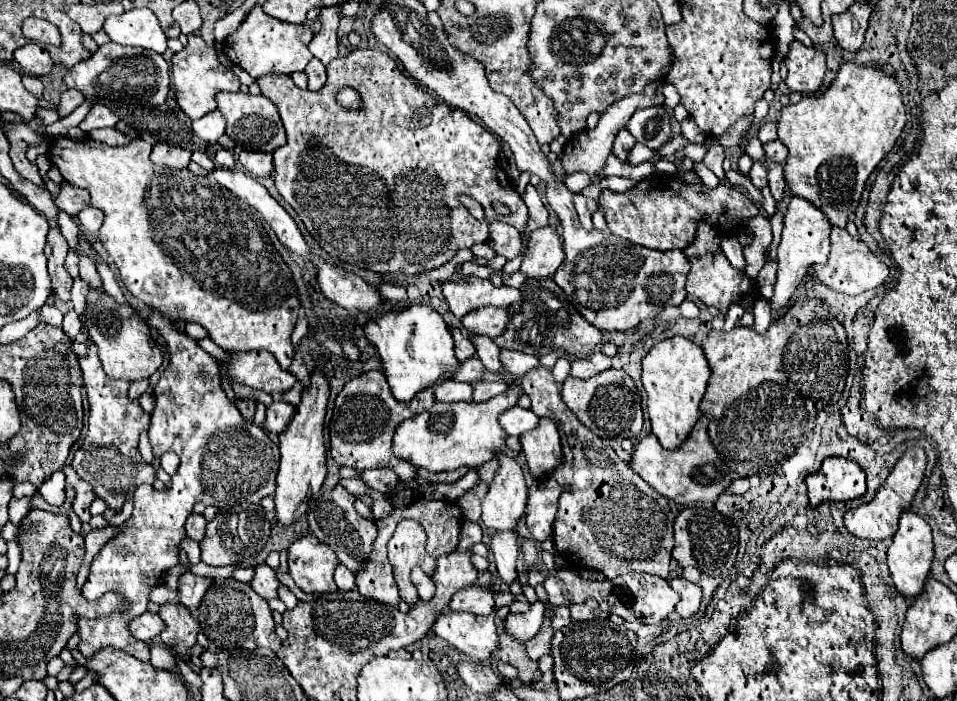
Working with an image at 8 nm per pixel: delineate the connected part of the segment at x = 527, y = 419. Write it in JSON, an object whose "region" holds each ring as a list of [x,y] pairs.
{"region":[[[513,406],[501,414],[501,426],[511,436],[521,436],[523,432],[535,430],[539,426],[539,416],[521,406]]]}

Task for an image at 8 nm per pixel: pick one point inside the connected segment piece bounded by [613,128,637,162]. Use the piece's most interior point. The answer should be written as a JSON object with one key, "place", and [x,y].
{"place":[624,143]}

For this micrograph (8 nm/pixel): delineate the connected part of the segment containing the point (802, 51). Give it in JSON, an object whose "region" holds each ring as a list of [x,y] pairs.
{"region":[[[799,40],[791,42],[789,54],[785,58],[789,76],[785,84],[793,92],[817,92],[825,76],[825,54],[817,48],[807,48]]]}

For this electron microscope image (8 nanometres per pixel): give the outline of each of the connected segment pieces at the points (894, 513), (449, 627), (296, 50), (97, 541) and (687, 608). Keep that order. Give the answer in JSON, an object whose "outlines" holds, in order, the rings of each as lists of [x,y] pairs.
{"outlines":[[[[923,448],[907,450],[901,456],[901,460],[895,464],[895,468],[891,470],[889,478],[881,484],[875,498],[869,504],[861,504],[845,514],[845,518],[843,518],[845,528],[853,536],[863,538],[863,540],[887,540],[887,538],[891,538],[897,532],[897,524],[899,524],[901,514],[905,510],[909,510],[909,506],[917,494],[917,488],[921,486],[923,476],[925,476],[925,452],[923,452]]],[[[497,608],[489,616],[475,616],[465,612],[443,612],[433,622],[431,630],[435,636],[443,638],[455,650],[465,656],[483,662],[493,656],[497,648],[497,626],[495,626]]],[[[255,4],[247,18],[241,22],[241,26],[223,40],[223,52],[233,64],[241,66],[253,78],[265,74],[293,74],[305,70],[309,60],[313,58],[309,52],[311,40],[313,28],[309,24],[295,26],[277,18],[269,18],[269,14],[265,14],[261,6]]],[[[113,524],[113,526],[107,526],[103,530],[91,530],[85,536],[85,558],[83,558],[83,566],[89,566],[93,562],[93,558],[99,554],[99,550],[105,546],[105,542],[111,536],[117,536],[117,530],[121,530],[121,526]]],[[[677,576],[677,578],[671,578],[669,580],[671,588],[675,592],[679,592],[681,600],[679,604],[675,606],[675,612],[681,616],[681,618],[689,618],[693,616],[697,610],[699,610],[699,602],[701,602],[701,588],[689,580],[685,580],[683,576]]]]}

